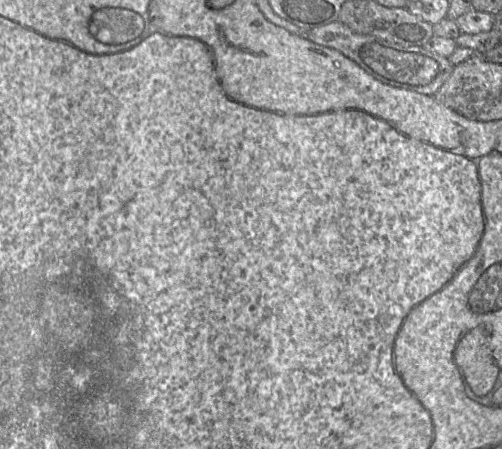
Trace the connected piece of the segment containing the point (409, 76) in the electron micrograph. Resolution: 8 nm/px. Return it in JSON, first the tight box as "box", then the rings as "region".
{"box":[305,21,454,95],"region":[[[339,21],[309,30],[305,36],[313,43],[338,50],[384,84],[425,95],[434,95],[454,68],[448,58],[429,52],[423,47],[403,46],[374,36],[358,34]]]}

